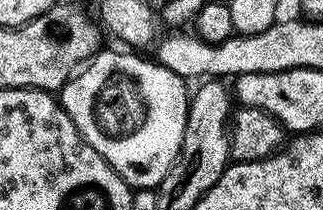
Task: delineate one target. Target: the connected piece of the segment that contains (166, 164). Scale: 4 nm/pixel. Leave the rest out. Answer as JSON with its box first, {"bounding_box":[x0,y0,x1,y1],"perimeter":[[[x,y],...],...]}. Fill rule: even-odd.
{"bounding_box":[60,48,190,190],"perimeter":[[[109,48],[95,54],[89,65],[79,69],[74,77],[62,87],[60,101],[65,110],[74,110],[74,117],[71,120],[78,118],[78,122],[74,127],[82,126],[81,130],[86,130],[86,134],[90,134],[90,140],[87,143],[94,142],[92,148],[98,146],[96,152],[100,152],[102,159],[130,187],[139,190],[154,190],[162,185],[163,180],[168,176],[168,172],[174,167],[174,161],[178,158],[178,153],[182,147],[184,128],[186,127],[186,113],[190,107],[188,90],[186,94],[188,82],[187,79],[180,77],[176,72],[158,65],[157,61],[150,59],[149,62],[148,59],[137,58],[134,54],[137,53],[119,52],[118,50],[109,50]],[[106,62],[122,62],[122,66],[106,66]],[[114,70],[126,70],[126,74],[134,74],[134,78],[138,78],[138,82],[142,82],[142,90],[146,90],[146,102],[150,102],[150,118],[146,118],[146,126],[142,126],[142,130],[138,130],[138,134],[134,134],[134,138],[126,138],[126,142],[106,142],[106,138],[102,138],[102,134],[98,134],[98,130],[94,130],[94,118],[90,118],[90,102],[86,102],[86,98],[90,98],[90,90],[94,90],[94,86],[102,86],[102,82],[106,82],[106,74],[114,74]]]}

